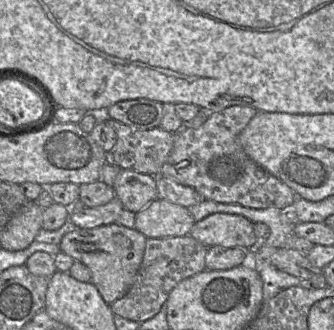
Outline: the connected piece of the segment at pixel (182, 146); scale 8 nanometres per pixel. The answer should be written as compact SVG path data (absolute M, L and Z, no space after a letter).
M234 105L213 112L198 128L184 126L174 133L173 148L161 175L192 187L205 200L255 209L291 210L297 199L295 192L249 158L239 142L241 131L257 112L254 107Z

